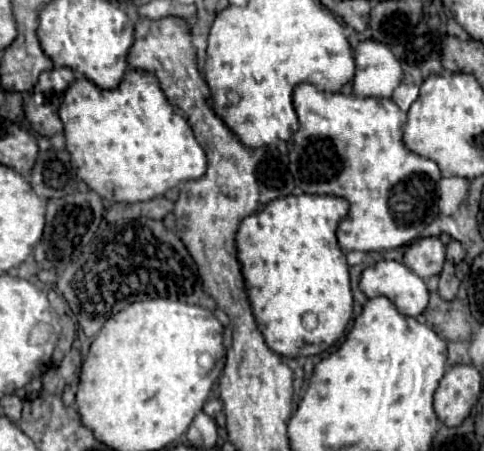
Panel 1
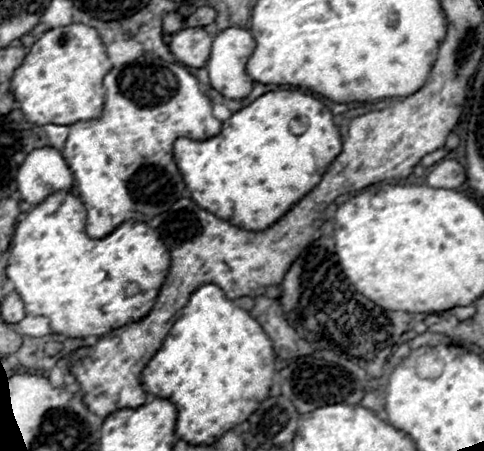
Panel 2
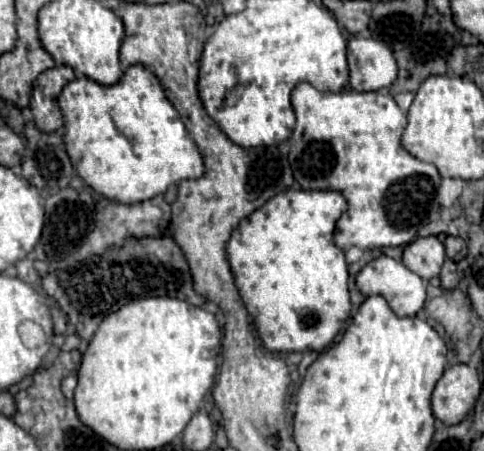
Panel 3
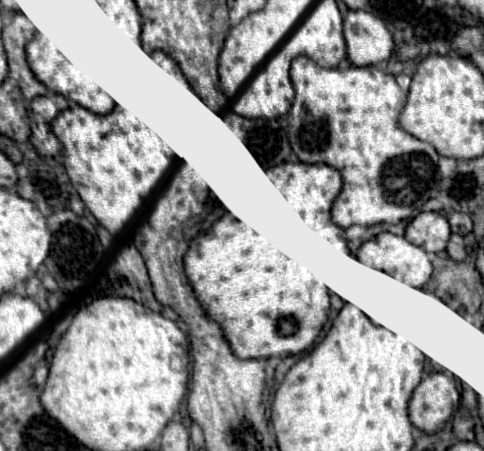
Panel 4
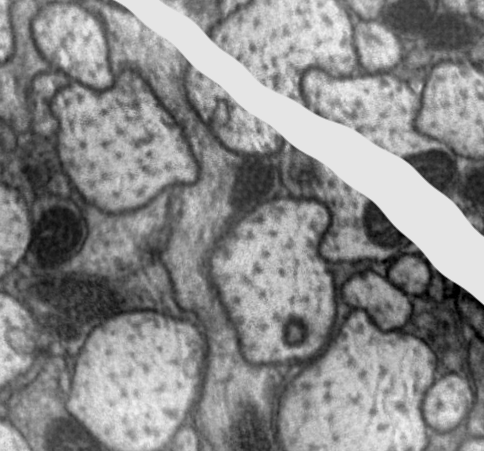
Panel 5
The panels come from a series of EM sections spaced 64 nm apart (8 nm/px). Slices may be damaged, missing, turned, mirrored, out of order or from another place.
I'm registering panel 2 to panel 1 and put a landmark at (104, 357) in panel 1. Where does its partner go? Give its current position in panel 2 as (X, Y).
(420, 294)

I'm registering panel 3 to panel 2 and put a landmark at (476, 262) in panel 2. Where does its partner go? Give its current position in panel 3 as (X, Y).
(109, 421)

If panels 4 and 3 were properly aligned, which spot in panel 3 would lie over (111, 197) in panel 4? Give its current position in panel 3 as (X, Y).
(110, 163)

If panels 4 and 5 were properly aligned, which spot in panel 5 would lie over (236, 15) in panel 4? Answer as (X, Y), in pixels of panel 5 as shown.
(224, 9)

